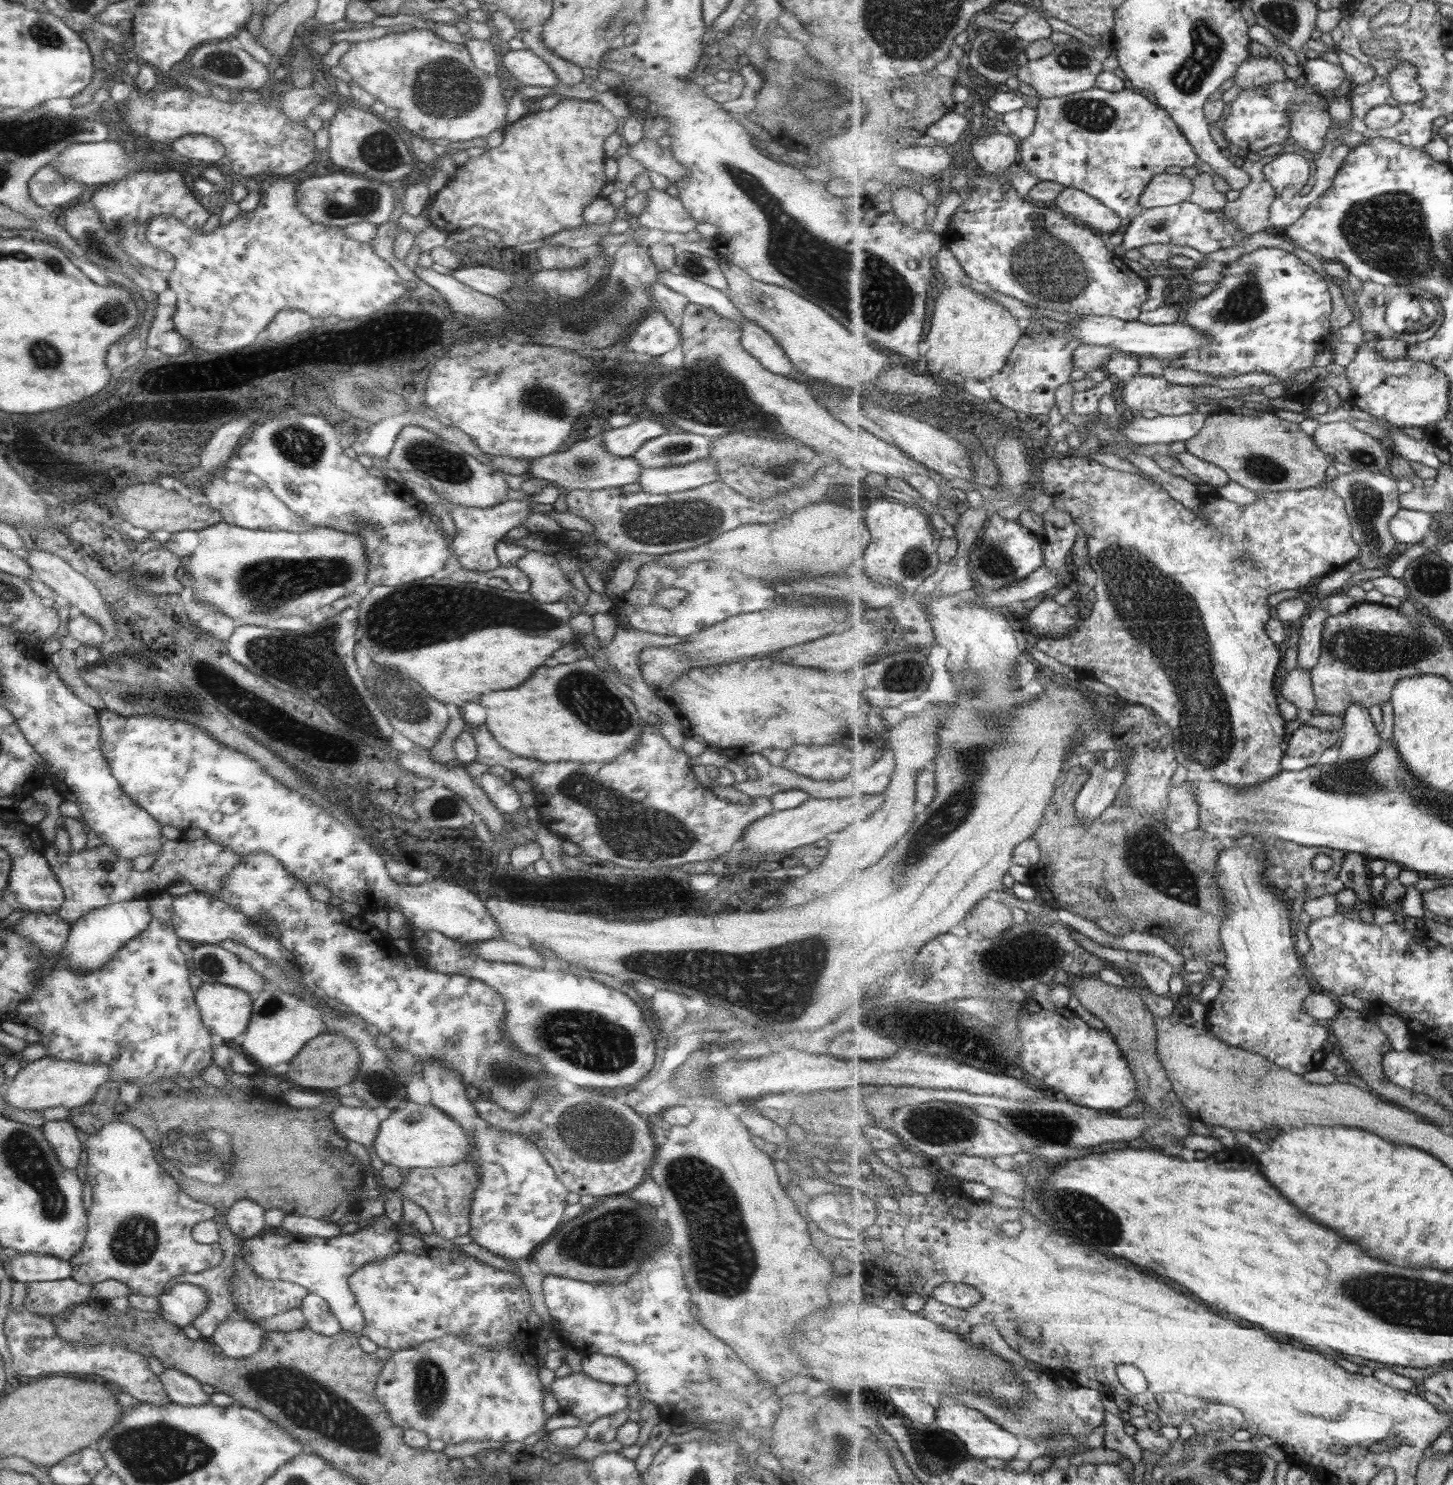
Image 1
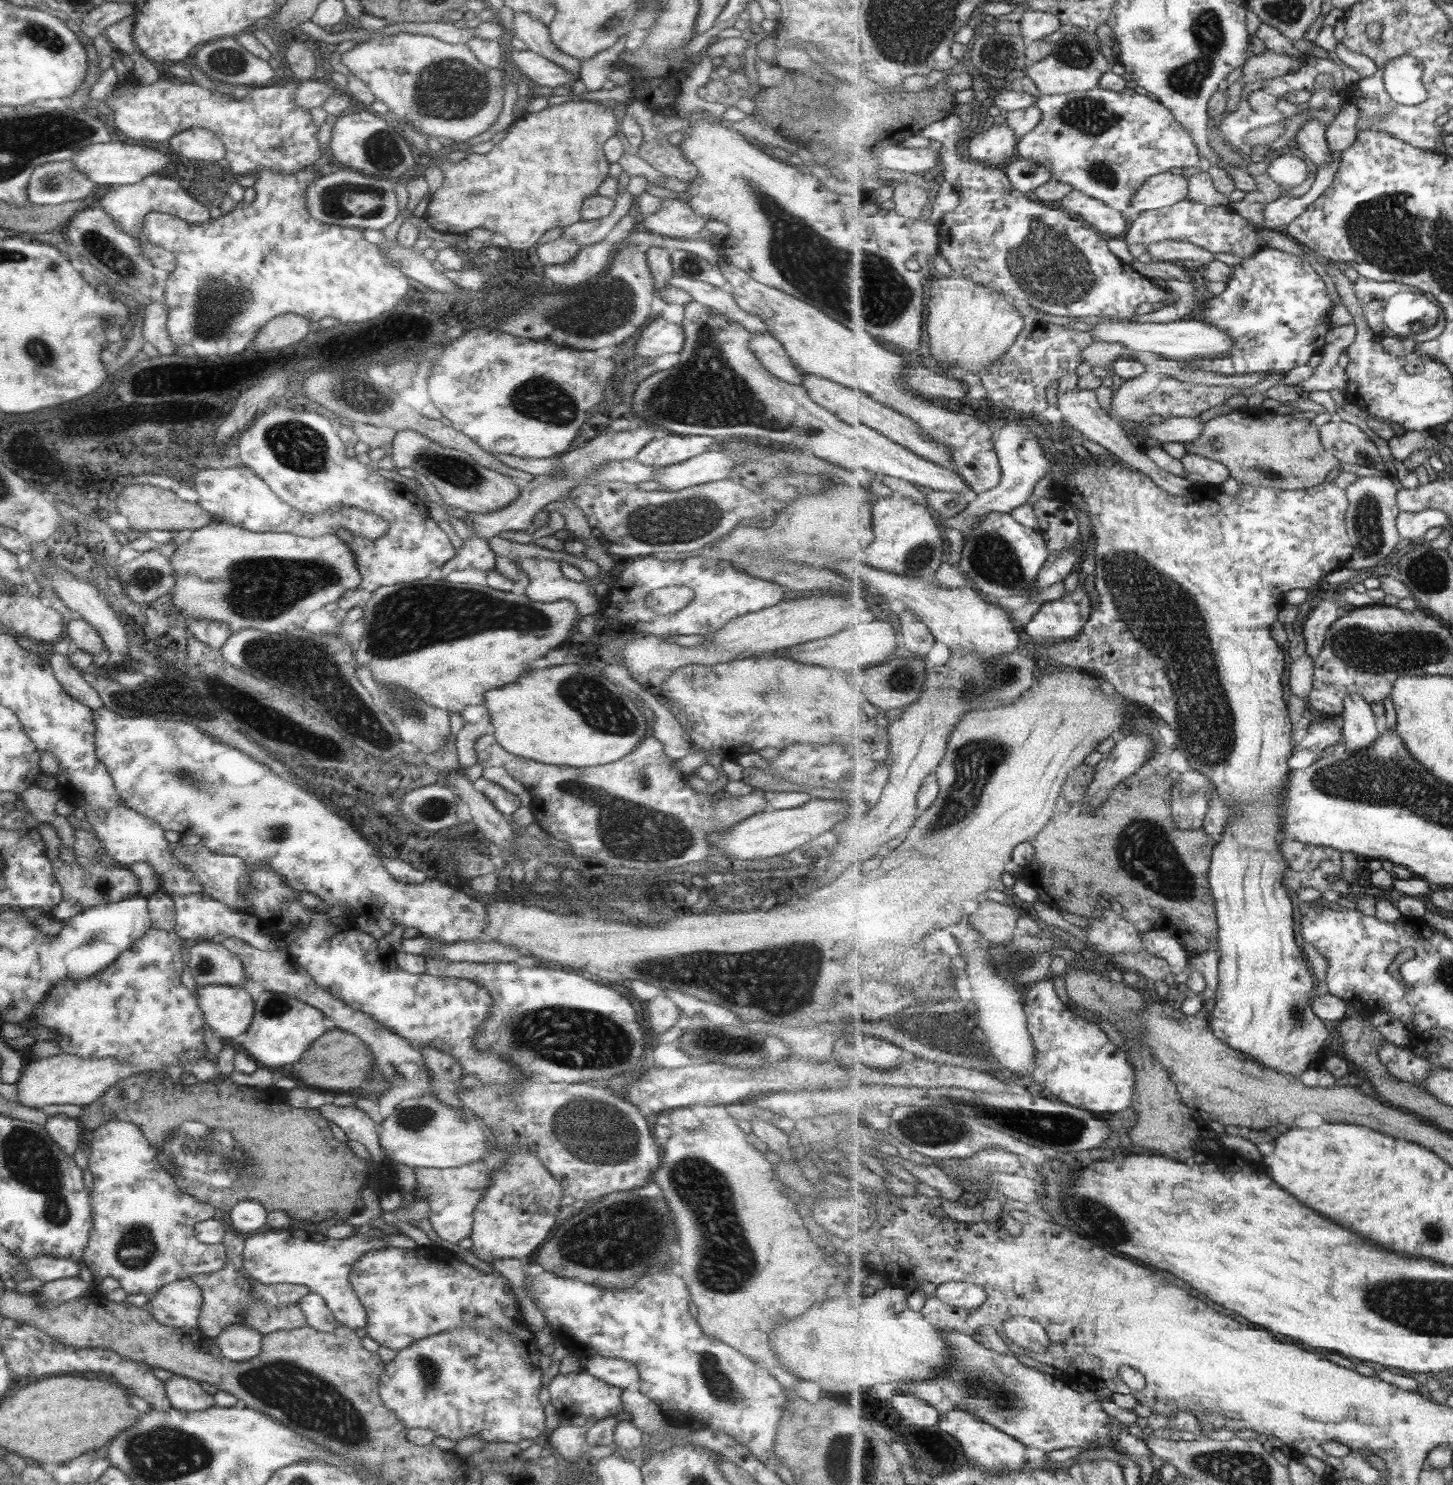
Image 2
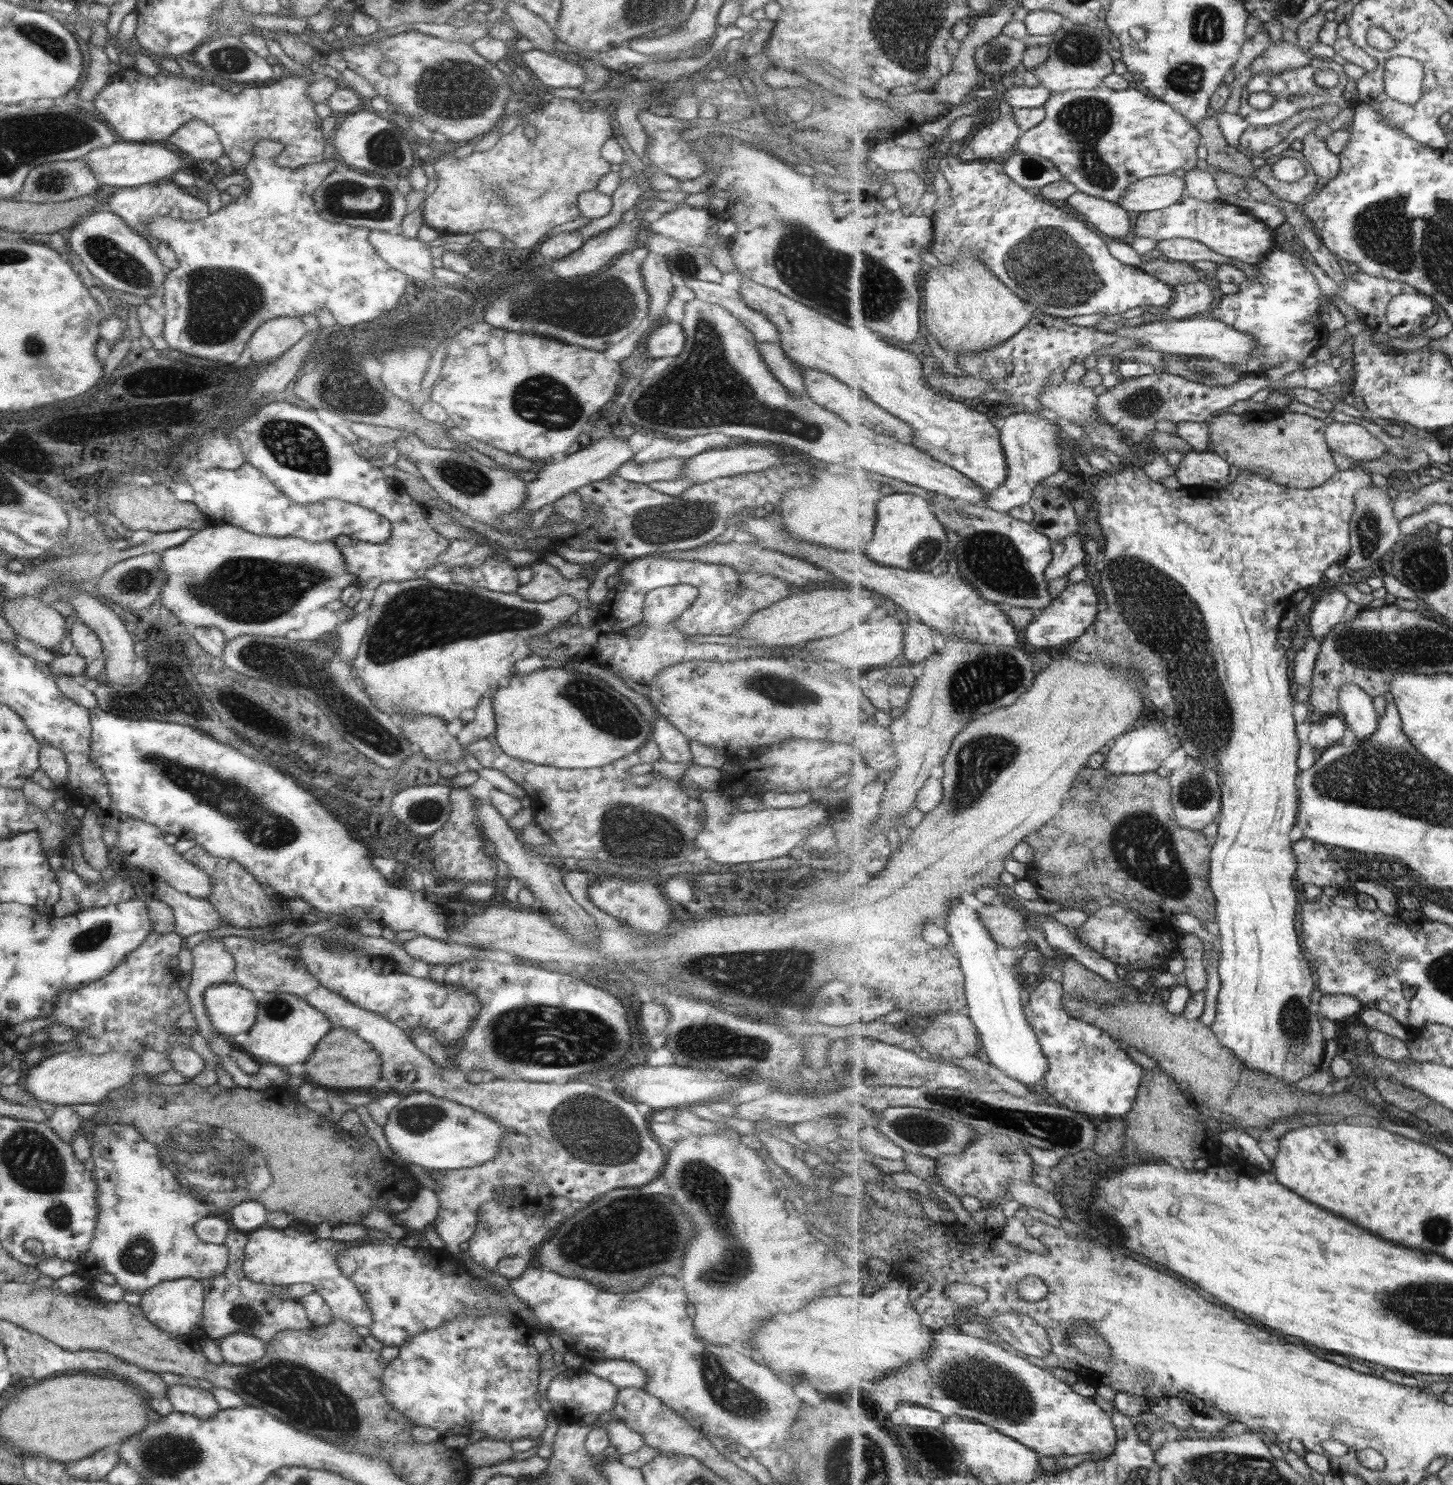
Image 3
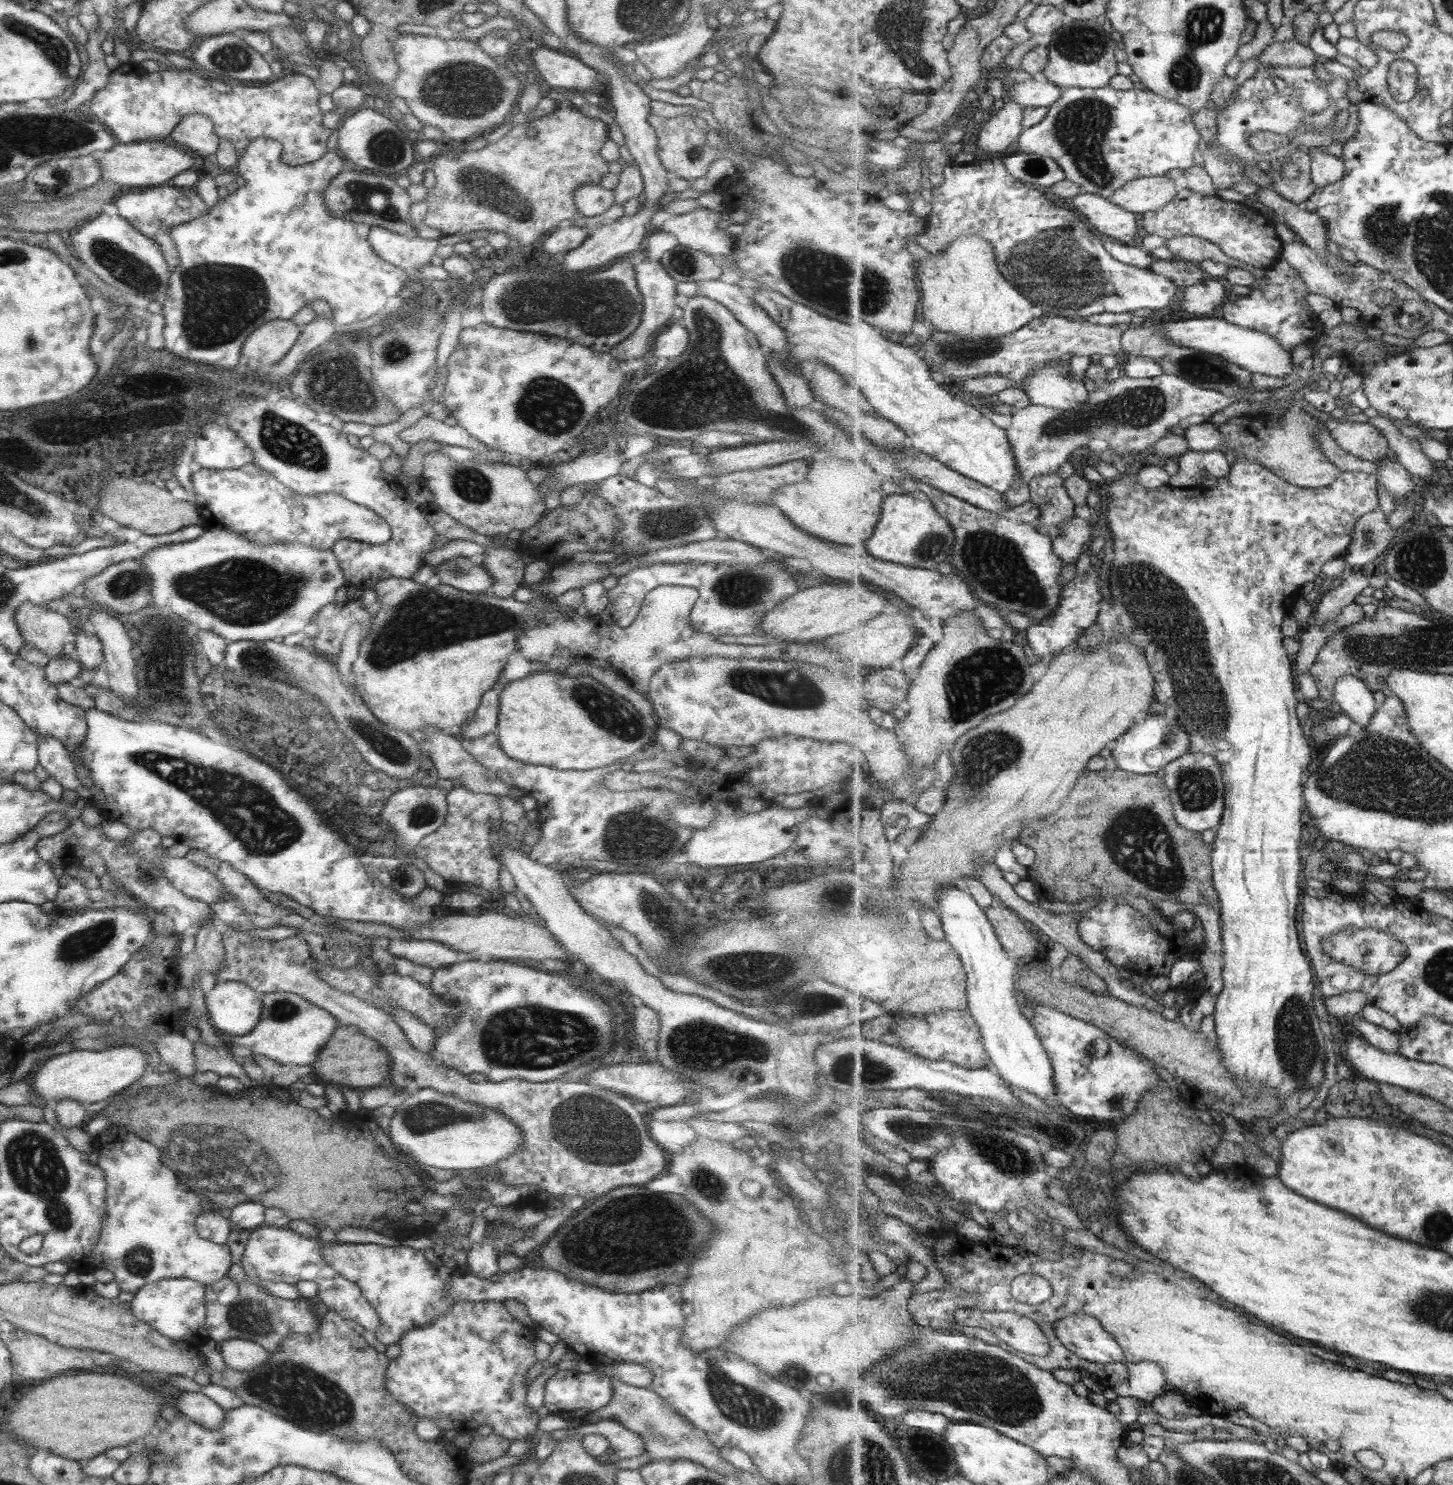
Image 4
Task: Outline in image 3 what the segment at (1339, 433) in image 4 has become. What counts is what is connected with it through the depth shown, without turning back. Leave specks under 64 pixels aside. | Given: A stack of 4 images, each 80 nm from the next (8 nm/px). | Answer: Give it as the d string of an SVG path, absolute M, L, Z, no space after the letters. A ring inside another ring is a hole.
M1329 424L1325 429L1325 439L1331 451L1349 456L1357 463L1380 460L1389 451L1381 440L1377 440L1365 426L1359 424Z

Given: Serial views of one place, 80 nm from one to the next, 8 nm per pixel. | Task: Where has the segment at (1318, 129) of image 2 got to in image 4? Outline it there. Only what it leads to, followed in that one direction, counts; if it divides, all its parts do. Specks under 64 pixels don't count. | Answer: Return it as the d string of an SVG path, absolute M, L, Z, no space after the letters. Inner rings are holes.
M1325 145L1309 147L1312 158L1312 179L1316 191L1341 180L1346 173L1344 159L1331 154Z

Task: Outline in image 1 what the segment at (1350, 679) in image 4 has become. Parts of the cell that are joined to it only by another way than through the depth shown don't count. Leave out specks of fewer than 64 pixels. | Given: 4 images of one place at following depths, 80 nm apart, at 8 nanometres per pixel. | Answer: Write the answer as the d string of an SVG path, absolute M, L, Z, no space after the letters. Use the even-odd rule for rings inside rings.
M1352 704L1343 720L1345 726L1336 762L1344 764L1373 758L1380 751L1381 736L1369 710L1362 704Z

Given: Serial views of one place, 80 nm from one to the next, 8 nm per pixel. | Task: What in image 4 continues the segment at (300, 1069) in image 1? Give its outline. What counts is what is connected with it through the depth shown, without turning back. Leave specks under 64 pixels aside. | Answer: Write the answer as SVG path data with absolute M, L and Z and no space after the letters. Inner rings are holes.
M340 1026L334 1030L331 1038L325 1042L321 1052L310 1064L312 1074L322 1082L336 1084L337 1087L367 1089L375 1087L388 1078L389 1059L385 1051L373 1041L365 1038L354 1026Z

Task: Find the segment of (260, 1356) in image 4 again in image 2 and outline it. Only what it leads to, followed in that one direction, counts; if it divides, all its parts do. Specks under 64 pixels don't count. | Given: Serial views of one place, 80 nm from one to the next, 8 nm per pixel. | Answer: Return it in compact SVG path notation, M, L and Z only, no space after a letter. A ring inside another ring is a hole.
M229 1325L211 1339L219 1348L219 1356L233 1362L243 1362L256 1357L261 1341L262 1334L245 1325Z

